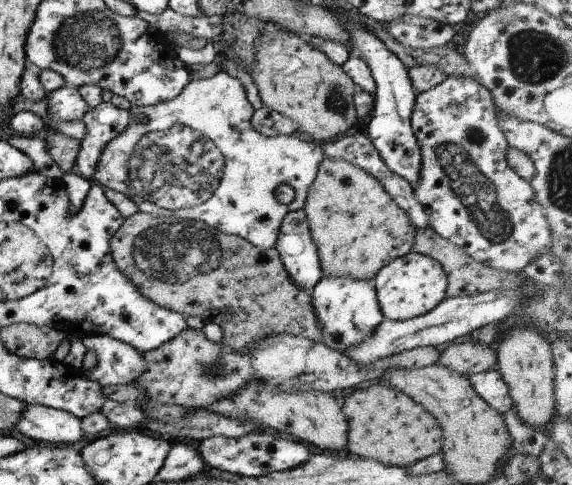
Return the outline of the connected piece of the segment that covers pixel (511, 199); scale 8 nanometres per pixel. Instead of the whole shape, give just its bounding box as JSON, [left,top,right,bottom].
[412,76,552,272]

